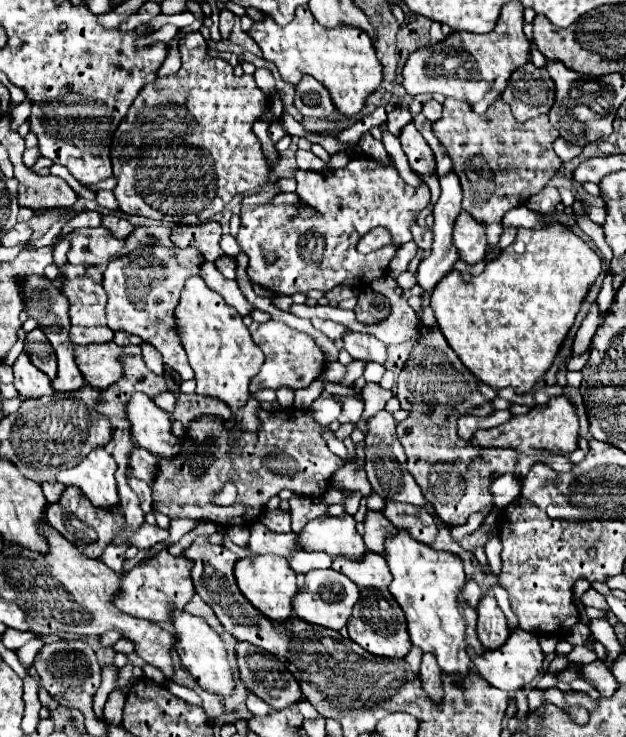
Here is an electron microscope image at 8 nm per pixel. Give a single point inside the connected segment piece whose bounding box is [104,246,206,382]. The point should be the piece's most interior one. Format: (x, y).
(143, 287)

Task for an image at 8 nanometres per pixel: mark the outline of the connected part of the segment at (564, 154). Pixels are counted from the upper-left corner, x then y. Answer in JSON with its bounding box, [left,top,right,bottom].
[554,138,582,162]

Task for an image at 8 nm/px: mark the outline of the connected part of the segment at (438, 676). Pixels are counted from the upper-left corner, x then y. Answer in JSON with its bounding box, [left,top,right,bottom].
[420,654,444,706]

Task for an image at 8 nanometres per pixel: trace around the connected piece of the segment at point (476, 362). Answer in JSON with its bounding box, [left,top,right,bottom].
[430,224,600,394]

